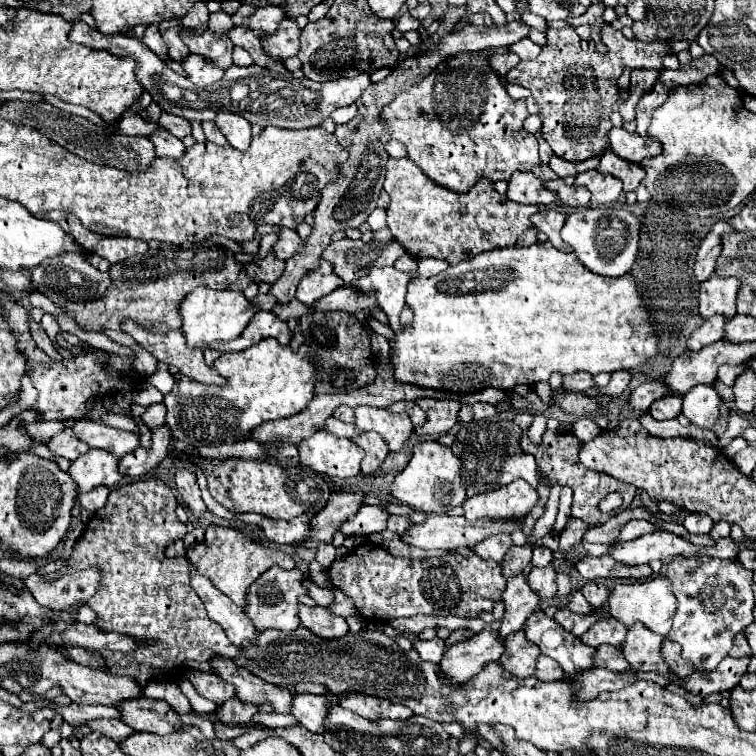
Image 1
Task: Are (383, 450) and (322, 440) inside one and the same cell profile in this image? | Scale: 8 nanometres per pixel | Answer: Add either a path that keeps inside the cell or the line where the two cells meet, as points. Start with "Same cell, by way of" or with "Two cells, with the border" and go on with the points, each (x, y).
Two cells, with the border (352, 438), (365, 452), (365, 458), (360, 464), (361, 473)

